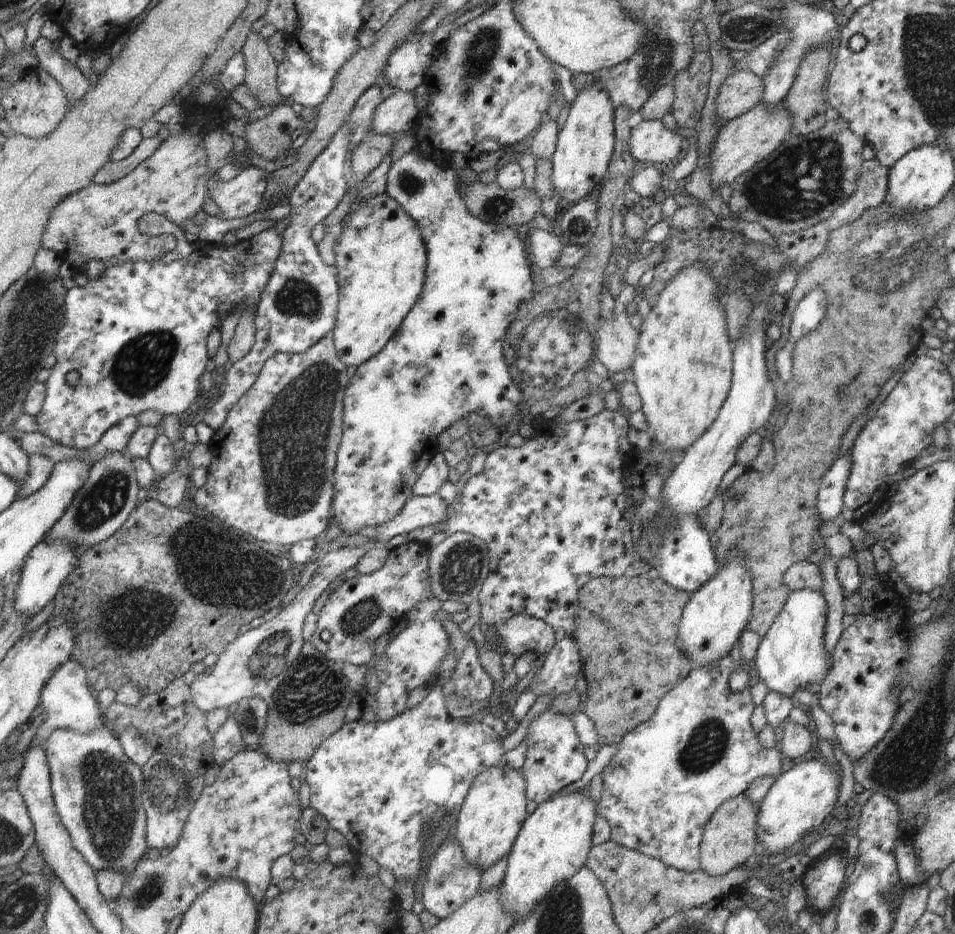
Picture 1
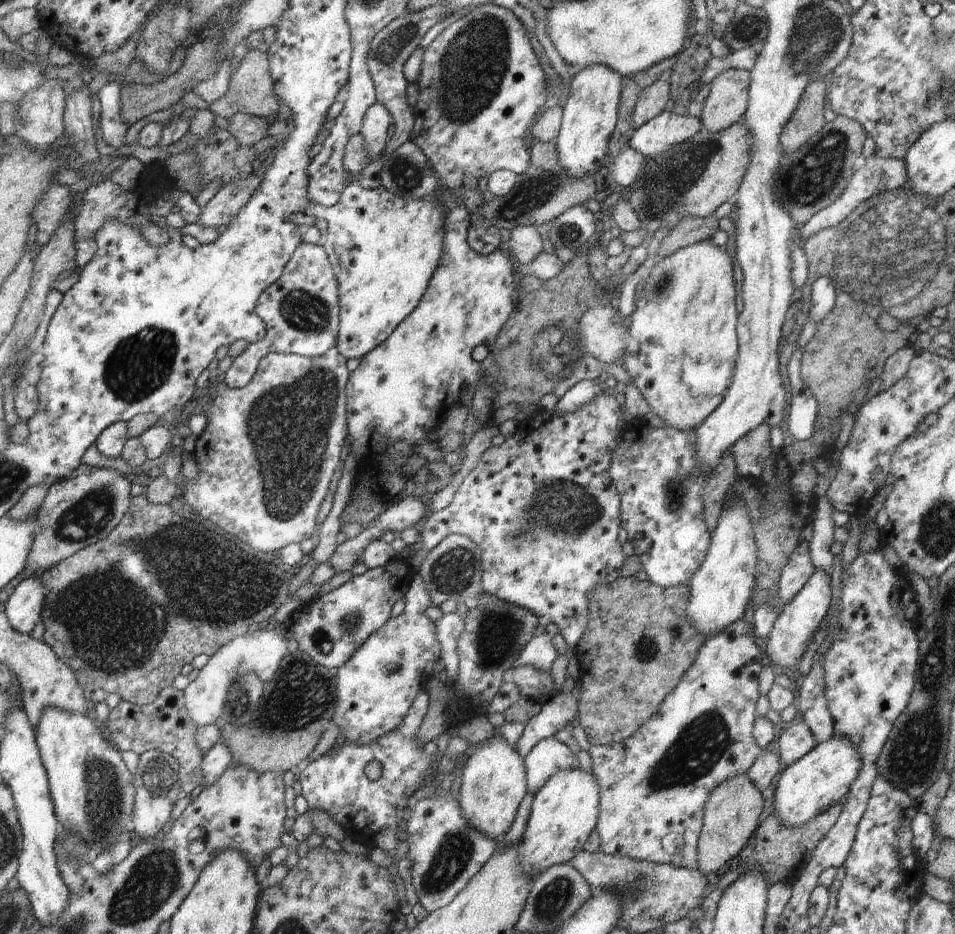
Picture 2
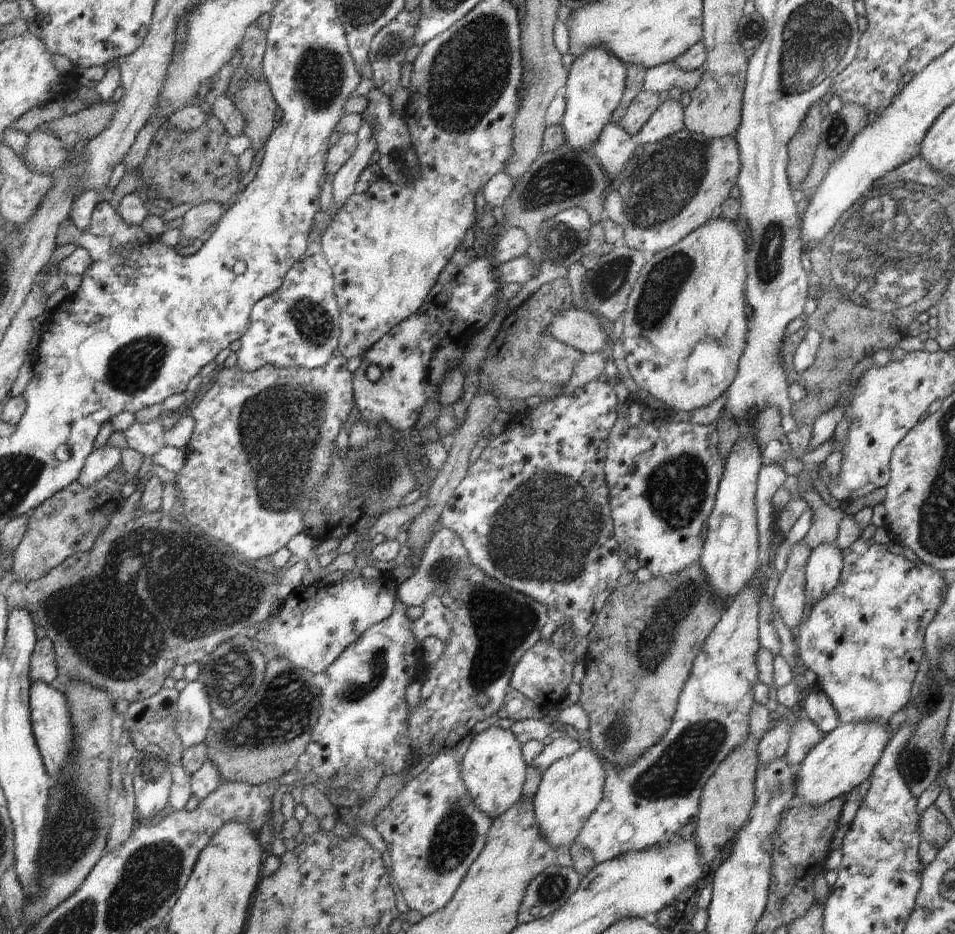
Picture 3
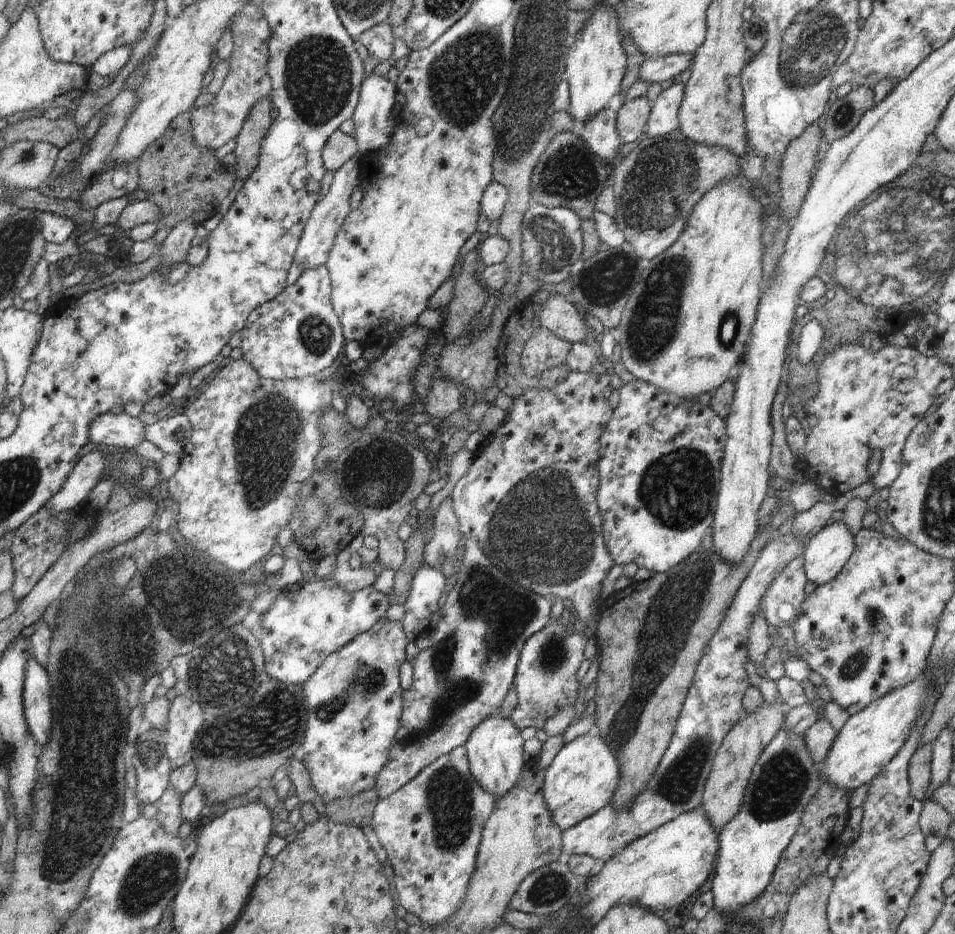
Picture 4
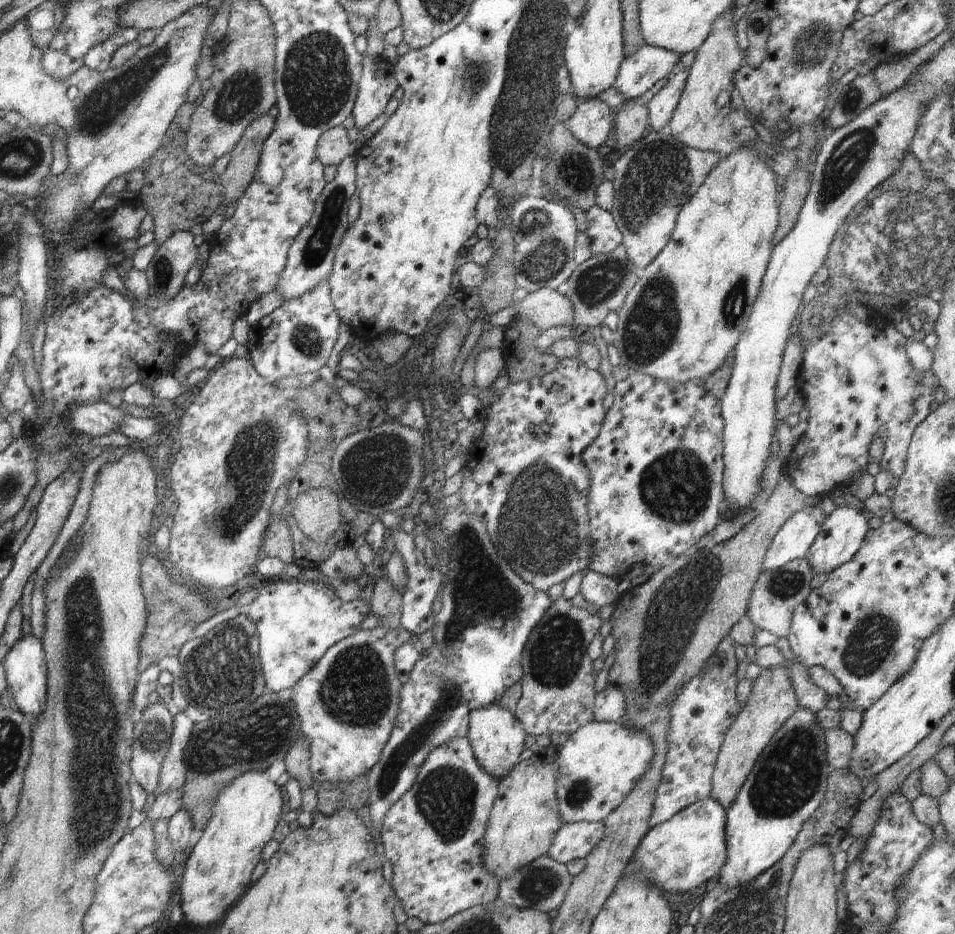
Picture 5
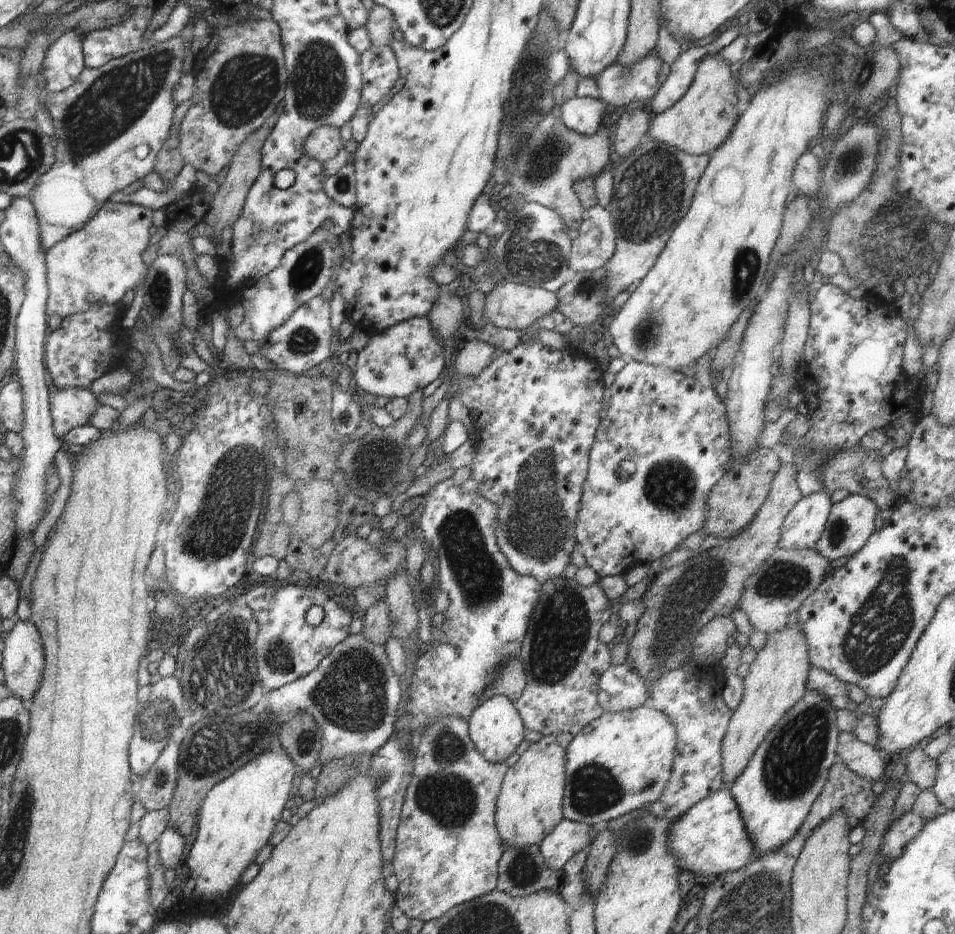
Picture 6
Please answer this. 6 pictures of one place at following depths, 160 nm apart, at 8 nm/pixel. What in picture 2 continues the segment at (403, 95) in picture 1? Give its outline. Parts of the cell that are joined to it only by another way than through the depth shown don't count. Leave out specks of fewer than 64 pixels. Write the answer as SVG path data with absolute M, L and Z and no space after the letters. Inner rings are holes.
M378 101L366 111L361 134L365 138L369 160L374 161L385 149L386 134L388 134L390 124L393 124L390 111Z

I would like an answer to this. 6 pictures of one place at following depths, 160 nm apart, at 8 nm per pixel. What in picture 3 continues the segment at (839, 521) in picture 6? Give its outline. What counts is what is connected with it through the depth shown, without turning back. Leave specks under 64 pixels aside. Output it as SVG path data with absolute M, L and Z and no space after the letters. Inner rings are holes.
M834 543L812 549L805 568L805 604L814 606L838 584L843 567L843 551Z

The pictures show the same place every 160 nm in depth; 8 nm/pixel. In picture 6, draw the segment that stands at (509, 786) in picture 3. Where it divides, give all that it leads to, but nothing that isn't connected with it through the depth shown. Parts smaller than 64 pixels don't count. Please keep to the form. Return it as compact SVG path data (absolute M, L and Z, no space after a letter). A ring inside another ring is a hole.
M494 695L492 698L480 702L472 711L467 723L469 735L476 750L491 763L504 763L508 756L516 752L516 748L524 739L526 728L516 707L507 696Z

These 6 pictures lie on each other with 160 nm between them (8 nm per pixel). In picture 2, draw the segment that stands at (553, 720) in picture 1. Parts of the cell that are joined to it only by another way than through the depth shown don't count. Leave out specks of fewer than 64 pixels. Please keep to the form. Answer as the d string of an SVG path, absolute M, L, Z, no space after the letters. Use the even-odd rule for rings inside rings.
M553 736L538 741L538 744L535 744L533 750L523 759L527 792L533 798L558 771L580 767L578 757L572 753L570 747Z

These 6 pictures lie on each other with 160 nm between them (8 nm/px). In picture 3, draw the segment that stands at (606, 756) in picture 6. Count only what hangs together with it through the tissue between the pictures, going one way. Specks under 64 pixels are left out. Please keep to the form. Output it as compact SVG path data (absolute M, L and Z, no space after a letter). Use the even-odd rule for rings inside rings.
M592 746L580 747L574 754L557 760L543 772L532 799L539 831L552 848L568 847L575 842L584 823L604 796L605 776L603 760Z

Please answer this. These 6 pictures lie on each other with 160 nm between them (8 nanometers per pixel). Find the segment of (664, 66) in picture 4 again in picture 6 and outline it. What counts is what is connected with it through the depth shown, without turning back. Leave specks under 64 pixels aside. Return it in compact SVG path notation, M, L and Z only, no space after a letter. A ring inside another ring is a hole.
M650 51L632 66L625 67L618 63L609 66L594 79L600 91L600 100L609 108L645 105L661 87L658 72L662 62L654 51Z

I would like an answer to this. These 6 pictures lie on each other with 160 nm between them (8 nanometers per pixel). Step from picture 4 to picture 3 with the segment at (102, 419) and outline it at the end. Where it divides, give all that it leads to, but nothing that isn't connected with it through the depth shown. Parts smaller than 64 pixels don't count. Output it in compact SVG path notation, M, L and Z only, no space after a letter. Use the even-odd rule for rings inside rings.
M159 420L144 424L134 422L130 428L122 431L128 446L140 452L148 462L162 447L166 447L165 428Z

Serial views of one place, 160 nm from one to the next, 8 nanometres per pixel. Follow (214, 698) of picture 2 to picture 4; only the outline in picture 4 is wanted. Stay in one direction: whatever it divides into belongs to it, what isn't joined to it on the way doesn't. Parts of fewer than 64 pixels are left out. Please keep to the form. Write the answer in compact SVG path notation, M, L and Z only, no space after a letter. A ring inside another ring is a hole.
M187 694L176 695L167 714L165 749L173 769L193 760L196 735L204 726L204 712Z

